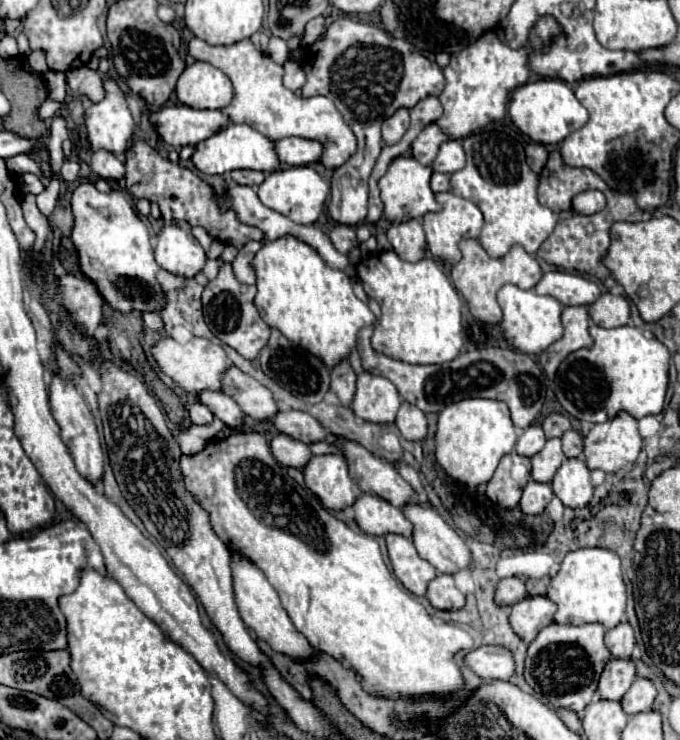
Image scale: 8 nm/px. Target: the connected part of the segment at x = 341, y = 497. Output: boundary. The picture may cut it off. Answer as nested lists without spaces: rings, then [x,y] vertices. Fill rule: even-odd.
[[[339,453],[313,455],[303,467],[303,477],[305,485],[331,511],[353,505],[361,495],[359,485],[349,477],[345,457]]]

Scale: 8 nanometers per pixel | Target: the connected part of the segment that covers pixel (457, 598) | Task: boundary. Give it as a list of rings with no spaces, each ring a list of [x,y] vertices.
[[[437,575],[427,587],[427,599],[441,611],[457,611],[465,605],[465,595],[455,587],[451,575]]]

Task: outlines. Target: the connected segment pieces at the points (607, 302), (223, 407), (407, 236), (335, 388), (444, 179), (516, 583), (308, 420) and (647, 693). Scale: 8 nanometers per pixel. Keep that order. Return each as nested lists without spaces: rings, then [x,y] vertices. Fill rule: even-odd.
[[[611,293],[601,295],[593,305],[587,307],[589,317],[599,327],[621,327],[629,323],[629,301],[625,297],[615,297]]]
[[[199,391],[197,399],[207,405],[215,417],[219,417],[227,427],[237,427],[243,423],[243,411],[239,405],[223,391]]]
[[[409,219],[405,223],[391,225],[387,231],[387,239],[391,241],[395,253],[403,261],[415,263],[427,255],[425,233],[423,233],[423,225],[419,219]]]
[[[347,359],[331,369],[331,391],[341,399],[343,407],[351,407],[355,395],[355,381],[357,377]]]
[[[433,173],[429,185],[431,185],[431,191],[433,193],[441,193],[441,191],[449,191],[451,189],[449,175],[445,175],[445,173]]]
[[[507,577],[507,579],[501,579],[497,583],[497,591],[495,591],[497,603],[515,605],[515,603],[519,603],[525,597],[527,597],[527,589],[525,589],[525,583],[521,579]]]
[[[277,411],[273,415],[273,425],[277,431],[301,441],[301,443],[313,443],[313,441],[325,441],[329,431],[319,425],[317,419],[303,411]]]
[[[635,679],[633,685],[629,687],[629,691],[621,697],[621,707],[631,717],[631,715],[637,715],[641,711],[649,711],[655,697],[657,697],[657,691],[655,691],[653,681]]]

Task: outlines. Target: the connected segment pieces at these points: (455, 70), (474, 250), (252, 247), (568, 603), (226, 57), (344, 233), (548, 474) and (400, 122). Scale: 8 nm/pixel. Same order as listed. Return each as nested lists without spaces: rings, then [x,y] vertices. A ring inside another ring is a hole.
[[[541,17],[529,33],[529,43],[519,49],[501,43],[493,31],[487,31],[469,47],[457,51],[457,55],[451,55],[449,65],[443,69],[447,85],[439,95],[439,101],[443,103],[445,109],[441,119],[437,119],[441,131],[445,131],[451,139],[465,139],[475,129],[481,129],[491,121],[503,119],[507,113],[507,103],[511,99],[511,93],[519,85],[527,83],[531,77],[531,69],[529,69],[531,53],[549,51],[551,41],[559,35],[561,35],[561,25],[553,17]]]
[[[465,239],[459,243],[459,249],[463,253],[463,259],[453,265],[453,271],[451,271],[451,277],[453,277],[453,283],[457,287],[457,291],[465,297],[467,305],[469,305],[469,311],[475,319],[483,321],[483,323],[499,323],[501,321],[501,307],[495,299],[497,291],[505,285],[505,283],[515,283],[517,287],[523,287],[523,289],[531,289],[539,283],[541,279],[541,267],[539,267],[539,261],[529,255],[523,247],[515,245],[505,257],[501,259],[493,259],[485,253],[485,249],[479,245],[479,241],[475,239]]]
[[[249,241],[243,249],[239,249],[235,261],[231,263],[233,265],[233,271],[237,275],[237,279],[241,283],[247,283],[247,285],[253,285],[255,283],[255,271],[253,271],[253,255],[261,249],[261,241]]]
[[[577,549],[565,555],[559,573],[551,579],[547,597],[557,605],[555,621],[561,625],[601,623],[613,629],[625,615],[625,583],[621,575],[621,561],[609,549]]]
[[[193,37],[189,41],[189,55],[195,61],[207,61],[213,67],[221,69],[233,83],[233,101],[225,109],[233,123],[247,123],[257,127],[263,135],[271,139],[285,137],[305,137],[317,139],[325,145],[321,163],[329,169],[341,167],[357,149],[357,139],[349,125],[343,121],[343,115],[335,109],[335,103],[329,97],[299,97],[283,85],[283,65],[277,65],[269,55],[263,55],[255,49],[251,39],[243,39],[235,45],[207,45],[205,41]]]
[[[337,225],[331,233],[329,233],[329,239],[331,243],[335,245],[337,251],[341,253],[349,253],[353,247],[357,247],[357,229],[355,227],[349,227],[349,225]]]
[[[549,439],[543,447],[541,453],[537,453],[531,463],[533,463],[533,471],[531,477],[539,483],[549,483],[555,475],[555,471],[561,467],[565,455],[561,451],[561,439]]]
[[[403,107],[401,111],[395,111],[383,123],[383,141],[385,141],[385,145],[397,143],[407,129],[409,129],[409,109]]]

